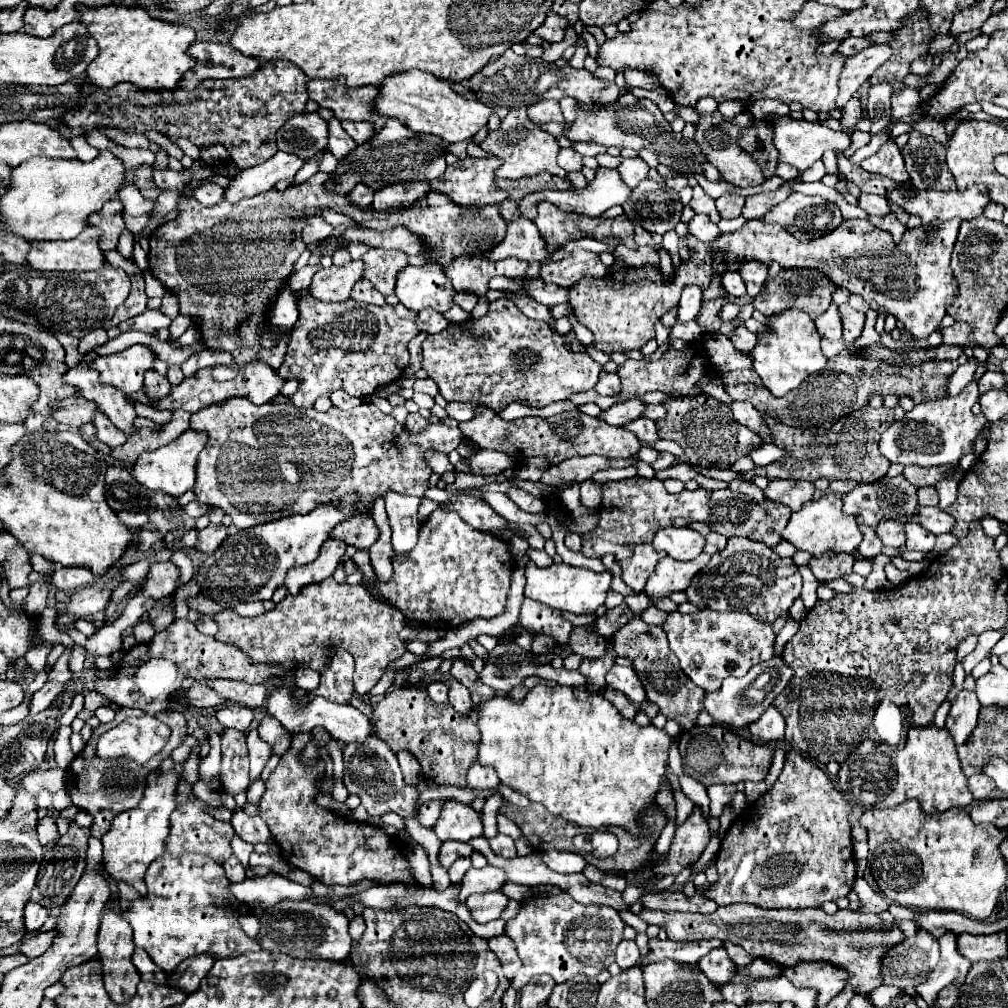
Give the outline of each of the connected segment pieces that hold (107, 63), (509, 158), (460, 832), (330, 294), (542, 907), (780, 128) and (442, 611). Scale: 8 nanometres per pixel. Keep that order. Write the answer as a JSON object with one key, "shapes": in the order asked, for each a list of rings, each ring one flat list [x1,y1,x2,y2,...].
{"shapes":[[[121,3,95,9,81,7,79,21,99,45,99,55,89,63,85,75,101,89,111,89,123,81,157,91,171,89,179,83,185,71,193,69,195,59,187,55,187,47,195,41,195,31,191,27,151,19,147,11]],[[511,109,507,117,501,121,499,131,493,131,487,135,487,139,481,143,481,147,495,155,501,157,505,163,497,169,497,177,509,177,509,179,521,179,529,175,539,175,539,173,551,173,557,177,567,177,567,173,557,165,557,155,561,151,557,139,537,127,535,123,529,123,527,111,521,109]],[[449,801,441,817,437,819,433,831,441,841,469,841,473,837,483,835,481,813,477,813,471,805]],[[349,261,343,267,319,269,313,277,309,293,321,301,345,301,351,299,351,289,363,279,363,261]],[[567,893,529,897,523,901,519,915,505,925,505,935,515,943,523,963,515,975,515,991,521,991,529,979,543,973,551,975,557,983,565,983,579,973,589,977,599,975,615,961,615,947,623,941,623,929,625,923,613,907,581,905]],[[789,115,785,117,773,117,773,129,775,129,775,147,779,149,779,161,791,163,799,171,809,169,815,161,821,159,821,155,827,149,833,151,847,151,851,147,851,135,845,131,833,131,821,121,807,121,807,119,793,119]],[[437,509,421,525,417,547,405,555,393,555,393,579,389,583,377,583,377,589,393,605,397,605,405,617,433,629,449,631,477,617,493,619,501,615,507,605,507,589,511,583,513,567,515,565,509,553,509,545,503,539,497,539,493,533,469,527,469,523,465,523,455,511]]]}

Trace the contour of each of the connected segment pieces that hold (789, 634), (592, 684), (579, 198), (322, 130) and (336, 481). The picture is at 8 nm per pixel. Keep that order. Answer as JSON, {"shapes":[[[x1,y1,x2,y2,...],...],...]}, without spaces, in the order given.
{"shapes":[[[789,617,784,627,778,633,775,639,775,654,781,657,784,646,790,641,794,634,798,631,800,623]],[[613,647,607,651,607,655,603,655,601,659,583,659,581,661,581,665,579,665,579,673,583,675,583,677,587,677,587,685,585,685,585,689,587,691,597,691,597,693,603,693,603,689,607,687,607,683,605,683,605,675,607,675,607,671,615,665,615,651,613,651]],[[599,167,597,169,597,177,583,191,577,191,577,189,573,189,573,191,541,191,541,193,527,195,519,204,520,217,534,221,537,216,536,206,541,201,549,201,549,203,553,203,555,207,559,207,563,211,581,213,581,215,587,215,587,217,599,217,607,209,611,209,615,205,623,205,625,199,629,197,629,193,631,193,631,189,625,187,625,183,621,183,621,177,617,175,617,169]],[[301,113,289,117,277,131,277,147,293,153,299,159,311,159,315,153,327,149,327,121,319,113]],[[231,397,193,413,191,427,195,431,209,433,209,443,199,455,197,481,193,491,201,503,223,509,233,519,237,529,249,529,281,517,289,517,293,513,309,513,313,507,323,503,339,503,347,493,357,493,359,497,367,499,367,513,353,515,371,515,375,499,385,497,387,491,423,497,429,487,429,475,433,473,425,461,425,453,453,451,463,441,459,427,447,427,443,423,427,425,425,431,415,435,407,431,405,425,399,425,393,415,383,415,371,403,353,407,351,411,331,407,329,411,321,413,317,409,297,409,293,405,273,401,253,405,249,399]]]}

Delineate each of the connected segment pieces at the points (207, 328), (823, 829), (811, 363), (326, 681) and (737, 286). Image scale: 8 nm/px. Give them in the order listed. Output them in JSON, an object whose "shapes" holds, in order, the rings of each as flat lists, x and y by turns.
{"shapes":[[[269,191,237,205,221,201,215,207,203,207,195,197,183,197,179,217,157,227,151,235,149,269,163,287,179,297,181,315,197,319,207,349,229,351,235,363,265,359,273,369,279,369,291,329,273,349,261,345,261,335,269,327,269,311,281,283,289,279,295,261,305,251,301,239,305,219,269,215]],[[787,751,785,769,773,789,737,815,727,831,715,857,719,883,711,885,705,895,719,901,719,905,729,905,739,899,763,909,821,907,825,901,847,897,855,881,855,861,851,859,851,823,847,819,849,813,851,805,833,785,831,777,797,751]],[[789,309,777,317,769,317,767,327,773,329,773,333,759,333,761,343,751,351,753,355,753,369,759,373,763,385,775,395,783,397,791,389,795,389,801,381,805,381,809,375,823,371,827,365,827,357,823,355,819,343,821,337,815,329,813,319,797,309]],[[335,651,331,663,321,671,321,685,309,697,325,697,335,703,351,703,353,699,353,657,347,651]],[[725,271,725,273,723,273,723,287,725,287,725,291,727,291,729,295,733,295,733,297,745,295,745,283,743,283,741,275,735,273,735,271]]]}

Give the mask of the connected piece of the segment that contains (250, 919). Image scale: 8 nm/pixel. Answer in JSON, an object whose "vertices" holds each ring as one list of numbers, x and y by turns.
{"vertices":[[241,915,241,919,239,919,239,923,241,923,241,927,243,927,243,931,251,937,251,939,257,939,257,931,259,931,259,919,255,917,255,915]]}

